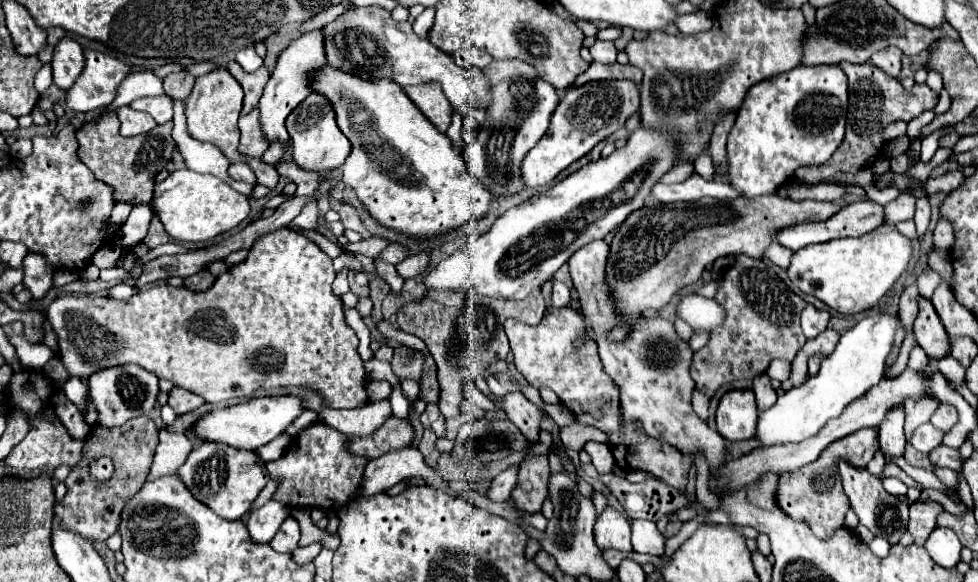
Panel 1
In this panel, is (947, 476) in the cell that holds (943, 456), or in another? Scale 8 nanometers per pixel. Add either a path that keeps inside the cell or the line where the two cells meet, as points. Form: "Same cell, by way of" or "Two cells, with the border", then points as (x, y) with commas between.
Two cells, with the border (932, 465), (941, 468), (952, 469), (952, 471), (956, 471), (956, 473), (961, 474)

